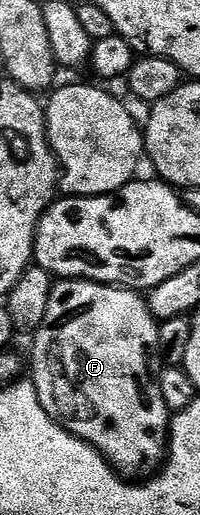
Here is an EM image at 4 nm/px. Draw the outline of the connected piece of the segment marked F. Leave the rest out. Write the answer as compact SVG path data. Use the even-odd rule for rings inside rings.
M72 278L51 285L42 322L32 334L34 347L30 350L30 362L28 358L28 374L44 412L68 433L98 450L126 480L157 471L168 448L168 411L152 381L150 362L146 359L146 353L157 343L158 328L159 323L151 316L139 291Z

